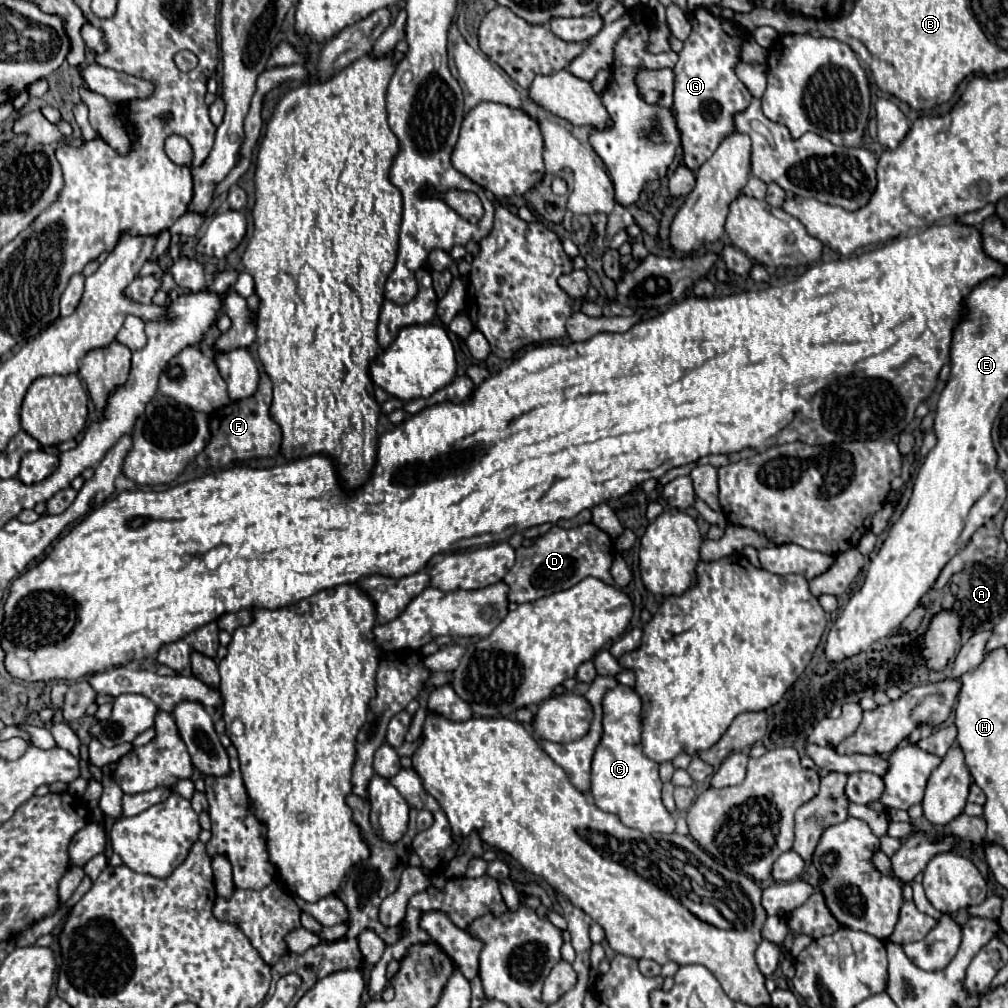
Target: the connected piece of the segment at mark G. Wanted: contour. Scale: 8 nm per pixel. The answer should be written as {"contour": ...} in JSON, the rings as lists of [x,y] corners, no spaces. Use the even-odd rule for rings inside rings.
{"contour":[[[695,9],[689,15],[691,21],[691,35],[685,41],[683,51],[679,53],[679,61],[675,65],[675,103],[673,103],[673,113],[677,117],[677,125],[681,131],[681,139],[683,139],[683,157],[685,157],[685,165],[691,171],[697,171],[719,147],[719,143],[733,135],[735,131],[735,115],[745,111],[745,107],[749,107],[753,95],[749,93],[749,89],[739,81],[739,77],[735,75],[735,65],[739,61],[739,49],[741,49],[741,41],[743,41],[743,33],[727,19],[723,17],[715,17],[711,15],[707,9]]]}

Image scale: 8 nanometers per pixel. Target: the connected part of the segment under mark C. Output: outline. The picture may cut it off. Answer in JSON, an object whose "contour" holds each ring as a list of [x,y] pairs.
{"contour":[[[617,685],[603,697],[603,737],[593,755],[591,795],[599,809],[615,813],[627,827],[643,833],[675,833],[675,815],[661,801],[659,765],[641,751],[641,699],[627,685]]]}

